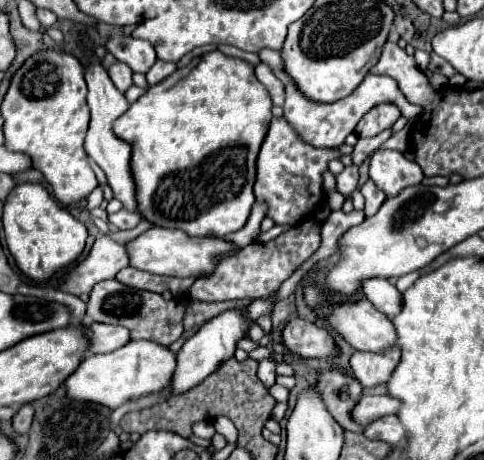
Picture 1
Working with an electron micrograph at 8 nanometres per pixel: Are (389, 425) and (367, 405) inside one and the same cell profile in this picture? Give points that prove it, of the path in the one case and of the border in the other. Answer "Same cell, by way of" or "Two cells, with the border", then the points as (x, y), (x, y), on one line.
Two cells, with the border (363, 429), (366, 428), (366, 426), (372, 424), (374, 420), (378, 420), (378, 418), (383, 418), (384, 416), (390, 414), (397, 415)

